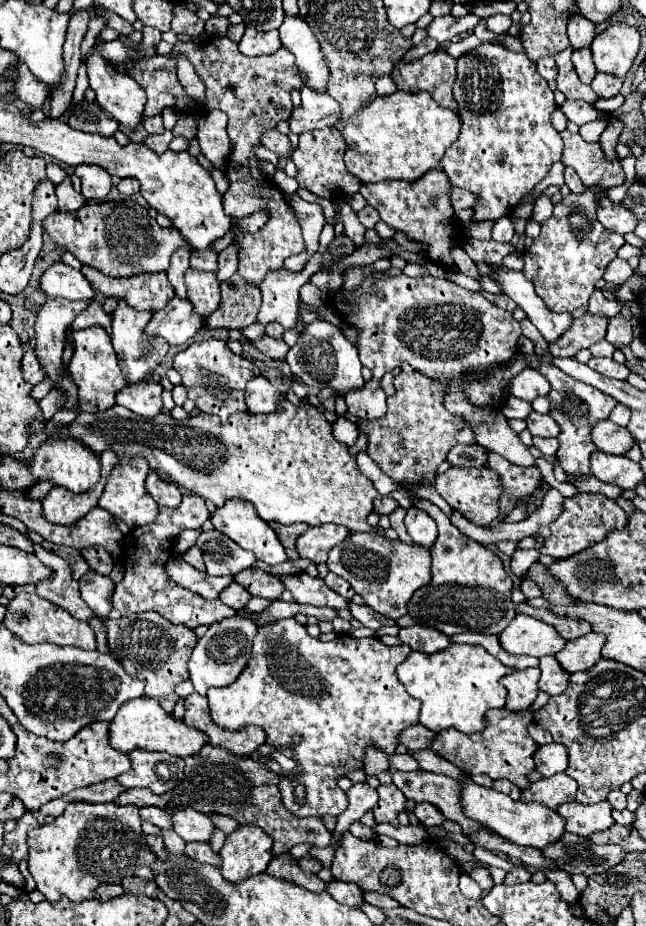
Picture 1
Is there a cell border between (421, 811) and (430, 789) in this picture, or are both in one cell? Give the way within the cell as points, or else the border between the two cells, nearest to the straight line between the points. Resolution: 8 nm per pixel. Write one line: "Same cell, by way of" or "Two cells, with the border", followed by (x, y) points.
Two cells, with the border (417, 804), (424, 802), (435, 804), (435, 807), (438, 807), (443, 812), (443, 815), (446, 818)

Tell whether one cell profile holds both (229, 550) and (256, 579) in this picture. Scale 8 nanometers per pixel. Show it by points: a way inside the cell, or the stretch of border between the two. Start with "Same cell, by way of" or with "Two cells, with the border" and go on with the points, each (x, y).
Two cells, with the border (233, 578), (235, 575), (237, 575), (237, 573), (240, 573), (241, 571), (247, 570), (249, 567), (254, 566)

